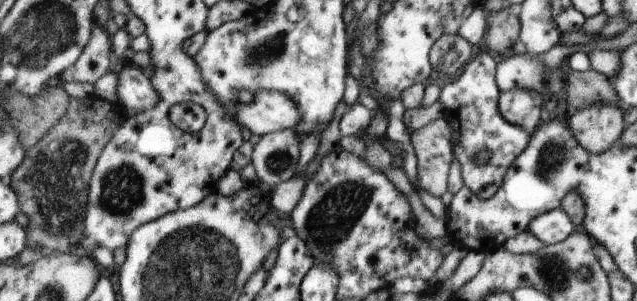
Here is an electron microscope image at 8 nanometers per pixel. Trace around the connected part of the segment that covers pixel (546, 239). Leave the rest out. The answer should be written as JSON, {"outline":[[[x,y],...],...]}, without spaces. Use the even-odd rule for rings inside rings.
{"outline":[[[556,209],[534,219],[527,231],[543,245],[555,245],[563,242],[575,230],[571,220],[560,209]]]}

